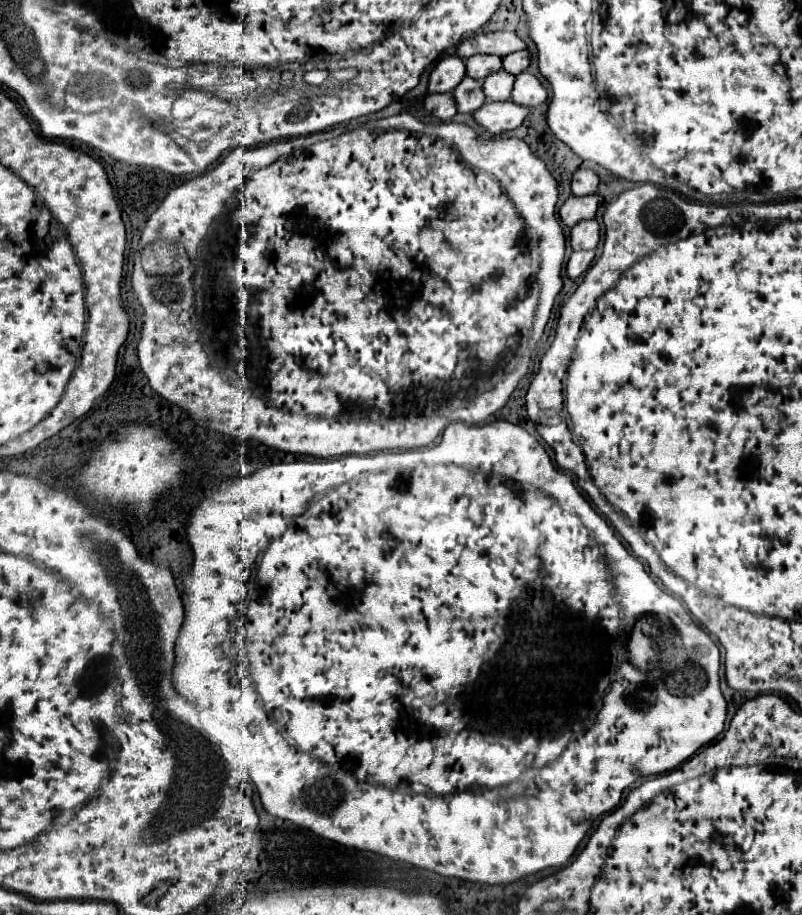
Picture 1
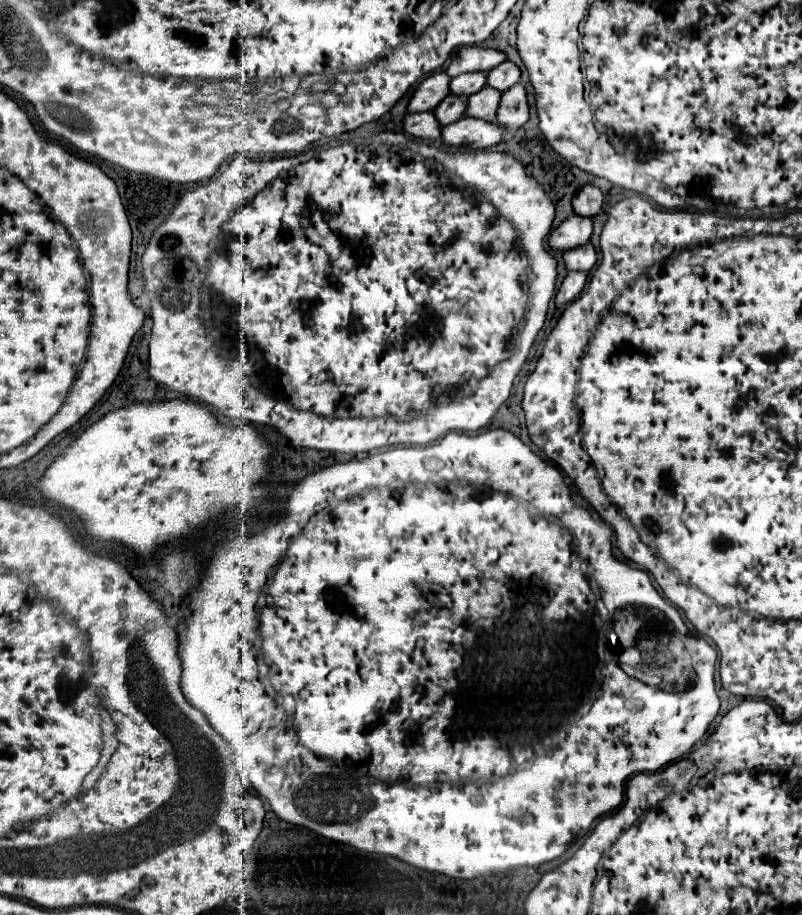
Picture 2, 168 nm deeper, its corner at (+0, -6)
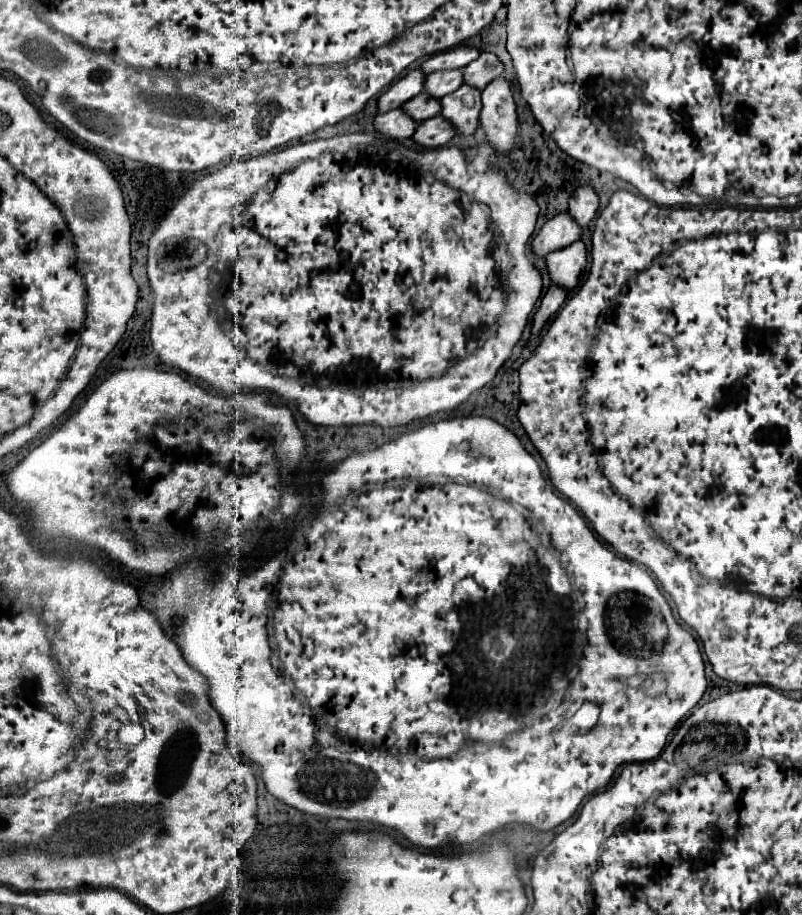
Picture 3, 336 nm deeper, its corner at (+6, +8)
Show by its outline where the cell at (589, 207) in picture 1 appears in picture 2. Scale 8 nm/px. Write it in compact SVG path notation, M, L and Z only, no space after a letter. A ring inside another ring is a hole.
M572 214L556 230L552 230L552 234L548 238L548 244L550 244L552 250L566 252L566 250L588 244L590 234L592 234L592 220L582 218L578 214Z

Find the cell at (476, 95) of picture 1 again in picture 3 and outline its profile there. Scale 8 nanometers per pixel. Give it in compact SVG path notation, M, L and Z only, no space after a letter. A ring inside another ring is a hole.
M422 92L418 94L414 100L406 102L404 110L416 120L416 122L422 122L426 118L432 118L436 114L440 114L442 106L440 106L440 100L436 100L434 96L430 96L428 92Z

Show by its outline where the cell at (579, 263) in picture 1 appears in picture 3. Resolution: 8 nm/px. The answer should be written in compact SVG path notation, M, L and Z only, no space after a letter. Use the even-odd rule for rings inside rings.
M552 284L550 290L546 292L546 296L542 298L542 304L538 308L538 312L534 314L534 322L532 322L532 334L538 334L542 330L542 326L546 324L546 320L556 314L560 310L560 306L566 300L566 290L562 286Z

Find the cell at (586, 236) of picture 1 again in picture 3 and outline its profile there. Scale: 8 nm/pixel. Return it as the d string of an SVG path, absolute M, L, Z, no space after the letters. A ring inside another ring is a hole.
M582 240L546 254L548 272L554 284L560 284L566 290L578 286L578 278L586 268L586 246Z

